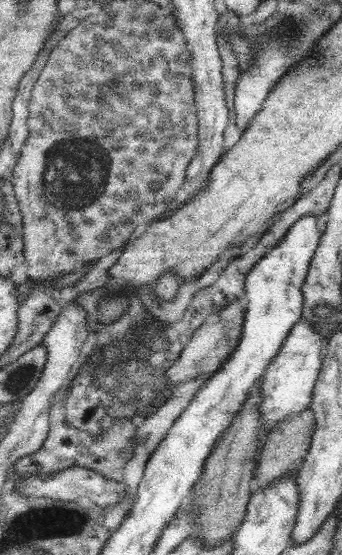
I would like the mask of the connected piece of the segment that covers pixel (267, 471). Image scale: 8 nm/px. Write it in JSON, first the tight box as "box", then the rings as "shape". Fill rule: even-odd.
{"box":[252,408,314,491],"shape":[[[309,408],[289,416],[288,420],[279,422],[264,439],[257,453],[255,477],[252,477],[252,491],[255,488],[265,487],[279,480],[285,474],[297,472],[303,464],[305,454],[310,446],[310,437],[314,430],[314,415]]]}

